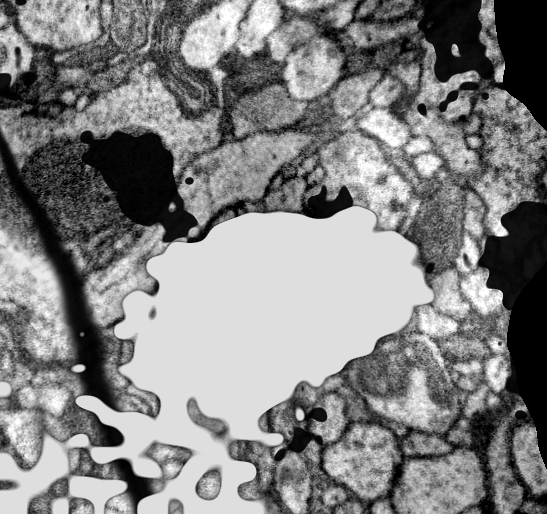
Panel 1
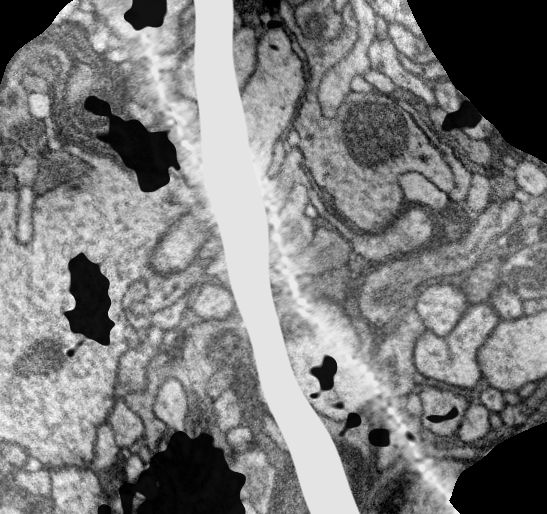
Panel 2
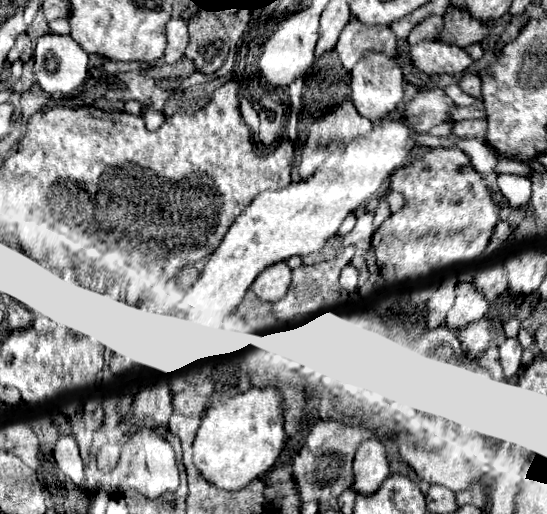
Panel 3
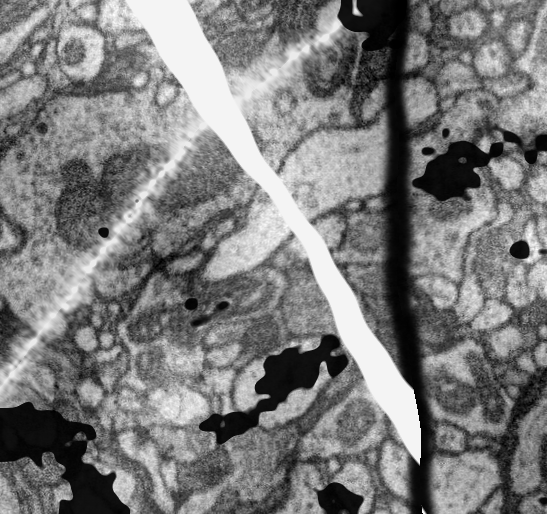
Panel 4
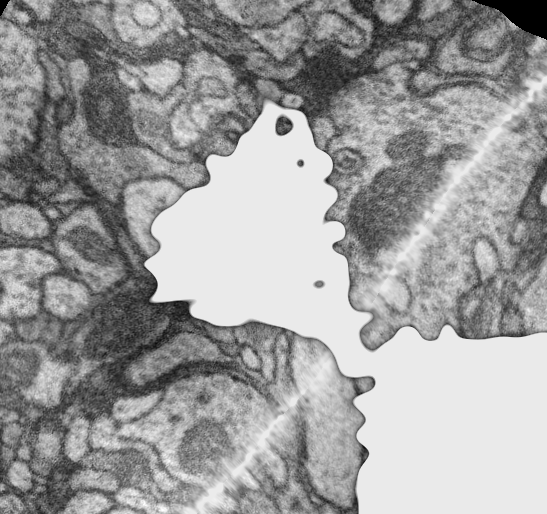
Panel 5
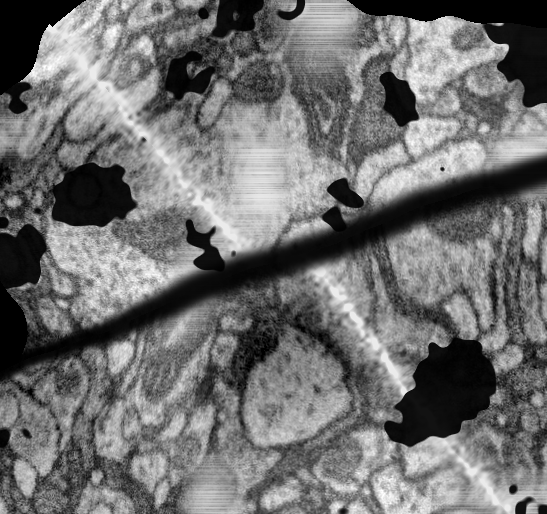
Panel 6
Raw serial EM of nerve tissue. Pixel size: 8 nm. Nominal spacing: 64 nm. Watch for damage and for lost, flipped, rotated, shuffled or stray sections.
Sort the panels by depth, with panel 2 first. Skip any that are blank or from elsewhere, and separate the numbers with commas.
2, 6, 5, 4, 3, 1

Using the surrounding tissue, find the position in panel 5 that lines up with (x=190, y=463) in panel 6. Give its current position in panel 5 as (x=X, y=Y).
(x=144, y=125)

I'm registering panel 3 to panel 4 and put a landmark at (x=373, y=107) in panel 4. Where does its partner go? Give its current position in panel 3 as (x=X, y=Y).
(x=312, y=163)

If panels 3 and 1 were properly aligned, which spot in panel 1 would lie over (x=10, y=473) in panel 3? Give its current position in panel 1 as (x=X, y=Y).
(x=36, y=432)

